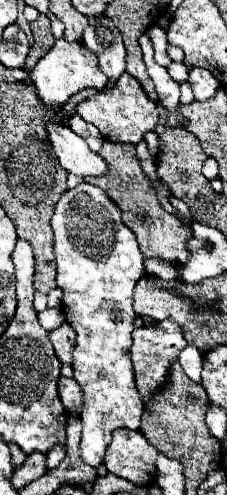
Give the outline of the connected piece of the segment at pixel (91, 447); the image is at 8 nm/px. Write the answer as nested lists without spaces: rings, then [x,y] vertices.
[[[79,183],[75,189],[63,193],[59,203],[55,205],[55,213],[51,217],[51,227],[55,231],[55,263],[57,263],[57,287],[63,291],[63,311],[67,323],[75,329],[75,349],[73,349],[73,371],[75,381],[81,385],[85,393],[81,423],[83,423],[83,439],[81,439],[81,459],[99,467],[104,462],[105,451],[111,443],[111,433],[119,427],[137,431],[143,415],[143,401],[135,387],[135,375],[131,367],[129,349],[133,345],[133,289],[135,283],[145,275],[143,255],[139,251],[135,235],[123,225],[121,211],[105,191],[91,183]]]

